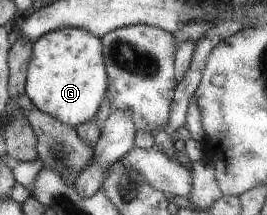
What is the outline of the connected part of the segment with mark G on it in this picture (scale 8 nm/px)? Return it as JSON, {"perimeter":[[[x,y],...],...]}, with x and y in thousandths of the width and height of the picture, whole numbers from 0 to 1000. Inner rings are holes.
{"perimeter":[[[225,130],[120,205],[97,353],[97,442],[142,516],[288,591],[345,558],[404,423],[404,340],[382,191],[300,130]]]}

